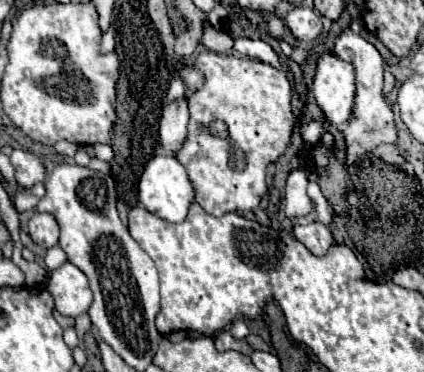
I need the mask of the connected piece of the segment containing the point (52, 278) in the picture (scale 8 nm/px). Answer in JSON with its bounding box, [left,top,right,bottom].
[46,262,92,316]

